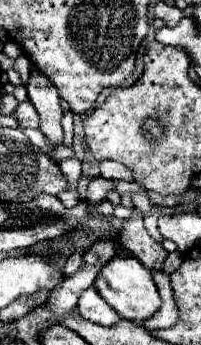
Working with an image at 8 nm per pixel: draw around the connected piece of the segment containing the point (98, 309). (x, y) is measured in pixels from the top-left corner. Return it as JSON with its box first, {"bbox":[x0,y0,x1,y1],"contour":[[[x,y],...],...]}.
{"bbox":[78,286,122,326],"contour":[[[90,286],[88,290],[82,292],[82,296],[78,300],[78,314],[100,326],[114,326],[122,320],[120,314],[116,314],[116,310],[112,310],[112,306],[108,306],[100,298],[100,294],[96,294],[94,286]]]}

